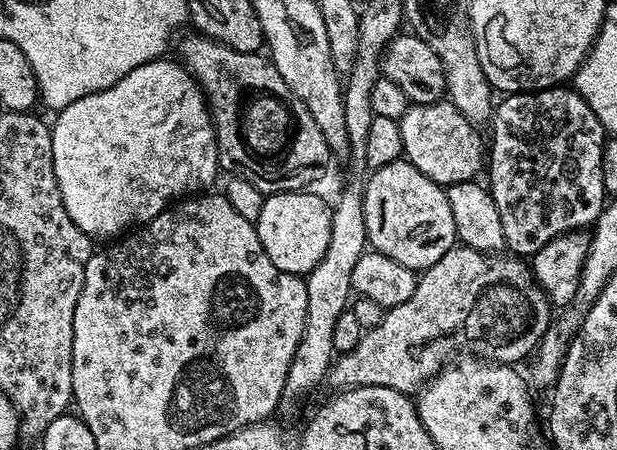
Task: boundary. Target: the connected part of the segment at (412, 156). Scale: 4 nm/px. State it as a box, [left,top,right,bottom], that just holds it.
[400,98,486,186]

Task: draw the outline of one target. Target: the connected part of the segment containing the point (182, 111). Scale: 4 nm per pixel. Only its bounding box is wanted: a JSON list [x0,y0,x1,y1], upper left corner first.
[51,59,220,238]

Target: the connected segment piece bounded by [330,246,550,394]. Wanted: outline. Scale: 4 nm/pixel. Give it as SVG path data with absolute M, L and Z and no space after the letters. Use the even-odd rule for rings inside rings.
M457 246L442 254L434 266L423 269L414 294L410 294L406 302L387 309L382 322L367 329L354 350L339 353L332 361L330 372L333 377L340 376L341 389L382 386L416 394L444 367L449 359L448 348L456 344L455 336L462 335L467 328L471 351L475 355L498 364L519 365L523 356L528 358L535 353L536 345L550 323L548 311L548 295L537 286L531 267L523 259L511 254L489 254Z

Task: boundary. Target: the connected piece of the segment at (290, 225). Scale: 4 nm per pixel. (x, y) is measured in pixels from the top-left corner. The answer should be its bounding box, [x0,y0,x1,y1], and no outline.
[254,190,332,277]

